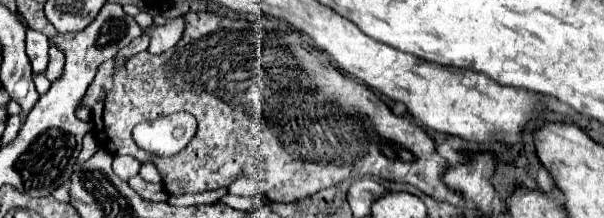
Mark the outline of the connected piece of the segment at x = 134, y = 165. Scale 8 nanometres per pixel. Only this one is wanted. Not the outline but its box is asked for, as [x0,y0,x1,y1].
[112,156,140,180]

